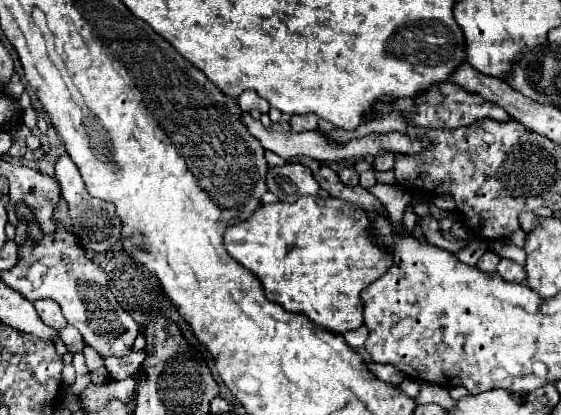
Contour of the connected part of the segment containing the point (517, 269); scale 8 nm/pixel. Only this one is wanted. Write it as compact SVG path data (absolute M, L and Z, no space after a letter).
M501 259L497 265L497 273L509 283L523 283L525 281L525 269L511 259Z

